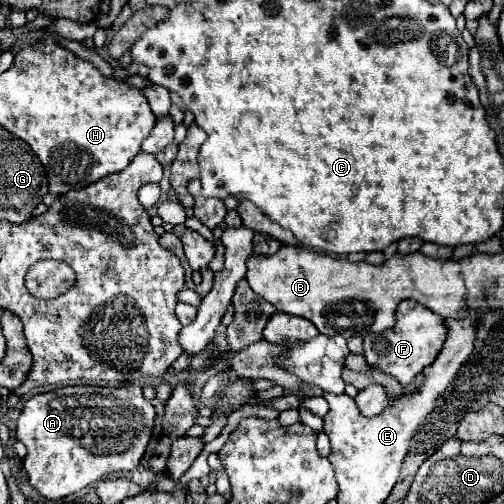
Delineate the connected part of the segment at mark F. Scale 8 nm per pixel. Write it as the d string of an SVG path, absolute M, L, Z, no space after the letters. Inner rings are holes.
M404 300L398 306L394 328L364 338L364 360L372 370L386 372L394 376L402 386L408 386L416 374L420 374L434 362L434 358L444 346L446 332L448 330L444 328L442 316L426 310L426 306L414 300Z

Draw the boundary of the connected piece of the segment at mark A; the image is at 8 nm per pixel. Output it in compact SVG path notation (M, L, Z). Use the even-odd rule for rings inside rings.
M134 384L124 388L70 386L32 396L16 426L16 440L28 450L24 470L32 488L44 500L58 502L110 472L136 470L152 436L154 416L154 406Z

